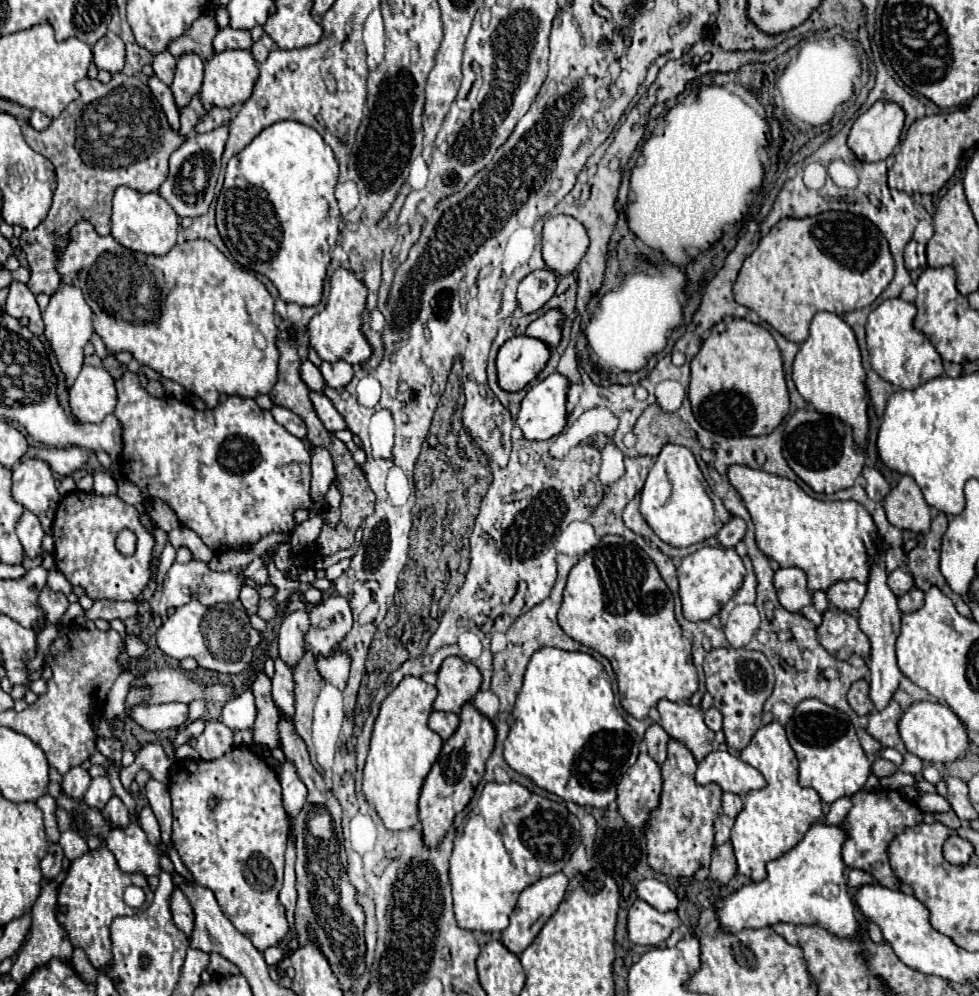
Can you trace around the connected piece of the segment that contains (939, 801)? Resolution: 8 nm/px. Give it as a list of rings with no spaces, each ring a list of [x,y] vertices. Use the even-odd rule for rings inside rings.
[[[923,794],[919,800],[919,808],[923,812],[949,812],[949,802],[939,794]]]

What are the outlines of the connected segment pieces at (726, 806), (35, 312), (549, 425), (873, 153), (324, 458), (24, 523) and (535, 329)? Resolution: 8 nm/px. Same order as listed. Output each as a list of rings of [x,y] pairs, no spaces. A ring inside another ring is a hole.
[[[725,792],[723,798],[721,798],[721,802],[723,802],[723,812],[725,812],[731,820],[737,818],[737,814],[739,814],[741,808],[743,808],[741,798],[739,798],[737,794],[731,794],[731,792]]]
[[[11,282],[9,286],[9,296],[7,296],[7,304],[5,304],[5,312],[13,318],[21,318],[27,316],[29,318],[29,330],[35,336],[43,334],[43,320],[41,320],[41,312],[39,306],[35,302],[33,292],[27,288],[27,284],[21,282]]]
[[[551,374],[525,394],[515,424],[527,440],[549,440],[567,426],[567,388],[565,376]]]
[[[875,102],[851,126],[847,146],[859,160],[879,162],[893,154],[903,130],[903,110],[893,102]]]
[[[311,448],[311,500],[313,506],[315,502],[323,504],[323,492],[327,492],[327,488],[331,486],[331,480],[335,478],[335,470],[333,470],[333,460],[329,456],[329,452],[325,448]]]
[[[25,510],[17,522],[17,536],[21,540],[21,546],[29,558],[37,558],[41,554],[41,540],[43,540],[43,528],[39,518]]]
[[[549,310],[527,326],[525,336],[537,338],[545,342],[549,348],[555,348],[561,340],[561,320],[563,320],[563,314],[559,310]]]

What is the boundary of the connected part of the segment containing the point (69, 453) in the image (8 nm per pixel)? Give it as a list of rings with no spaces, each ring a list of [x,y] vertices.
[[[41,448],[37,456],[43,458],[59,476],[69,476],[87,462],[87,456],[79,448]]]

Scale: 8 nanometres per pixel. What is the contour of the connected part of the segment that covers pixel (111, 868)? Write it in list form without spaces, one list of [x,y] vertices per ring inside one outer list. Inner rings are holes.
[[[101,846],[97,850],[89,850],[87,854],[83,854],[81,858],[71,862],[67,878],[59,888],[59,902],[57,902],[59,906],[65,908],[65,912],[57,912],[57,920],[65,928],[65,932],[69,934],[71,944],[75,948],[81,948],[87,954],[93,968],[101,968],[101,966],[111,962],[109,926],[111,926],[113,918],[139,914],[151,906],[151,900],[153,900],[153,890],[149,888],[147,878],[141,872],[133,872],[133,874],[123,872],[117,866],[115,856],[105,846]],[[131,884],[145,890],[147,900],[141,908],[129,908],[123,902],[123,890]]]

